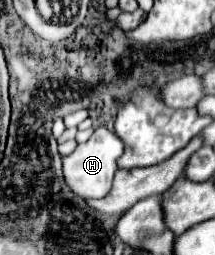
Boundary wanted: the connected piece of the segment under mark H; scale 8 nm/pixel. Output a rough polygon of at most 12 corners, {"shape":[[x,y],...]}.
{"shape":[[107,127],[63,157],[71,191],[85,199],[113,187],[125,143]]}

